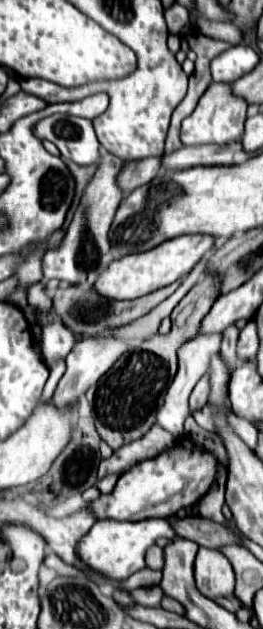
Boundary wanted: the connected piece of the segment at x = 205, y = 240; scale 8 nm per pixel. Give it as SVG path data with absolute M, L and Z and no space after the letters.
M190 234L190 236L178 236L174 240L166 240L148 252L130 254L126 258L114 260L102 272L102 278L98 278L94 288L108 298L122 298L122 300L140 298L186 276L212 248L214 248L214 238L208 234Z

